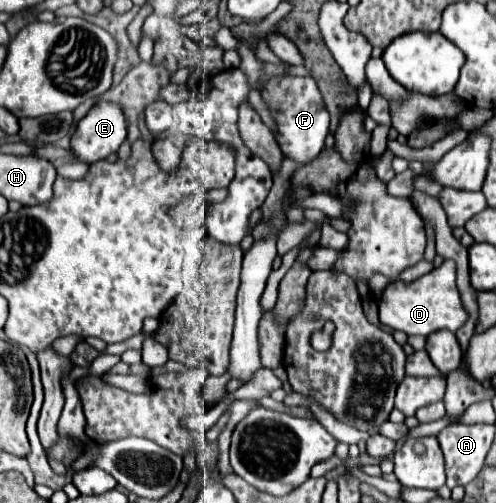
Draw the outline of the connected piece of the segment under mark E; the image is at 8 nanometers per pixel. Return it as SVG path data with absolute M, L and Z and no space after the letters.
M99 101L77 123L71 137L71 149L75 157L87 165L117 153L127 139L127 115L119 103Z

